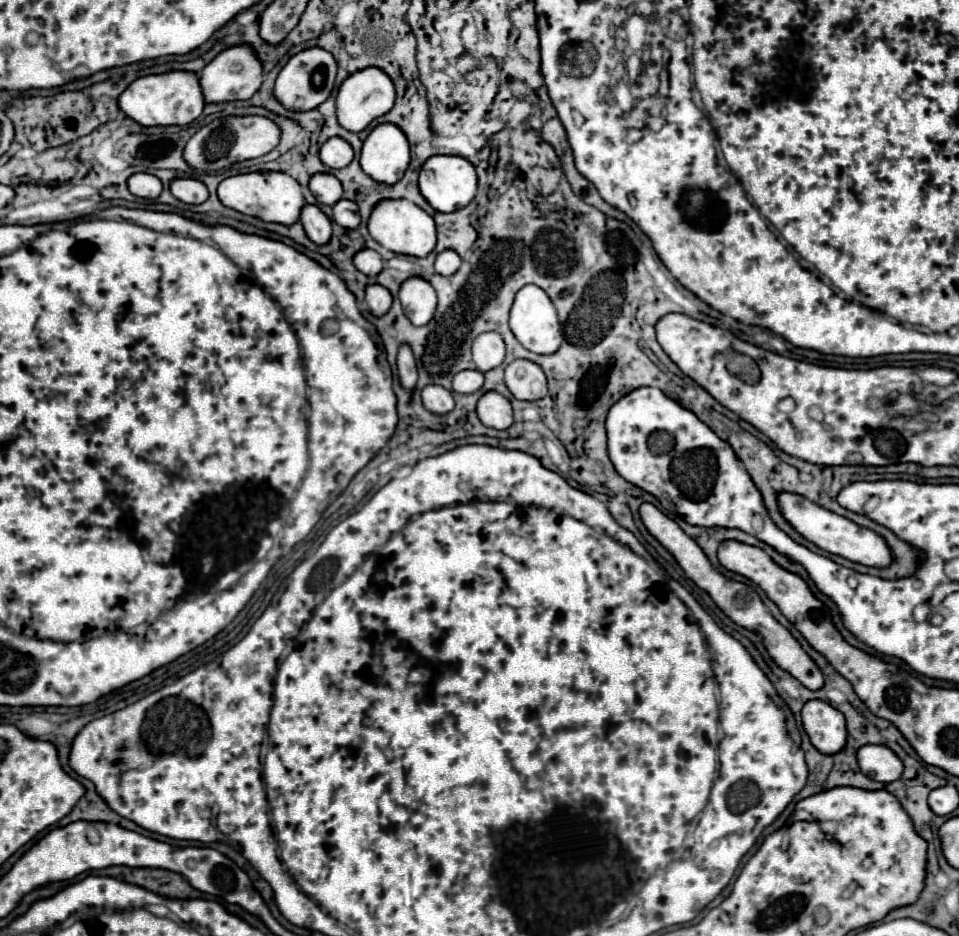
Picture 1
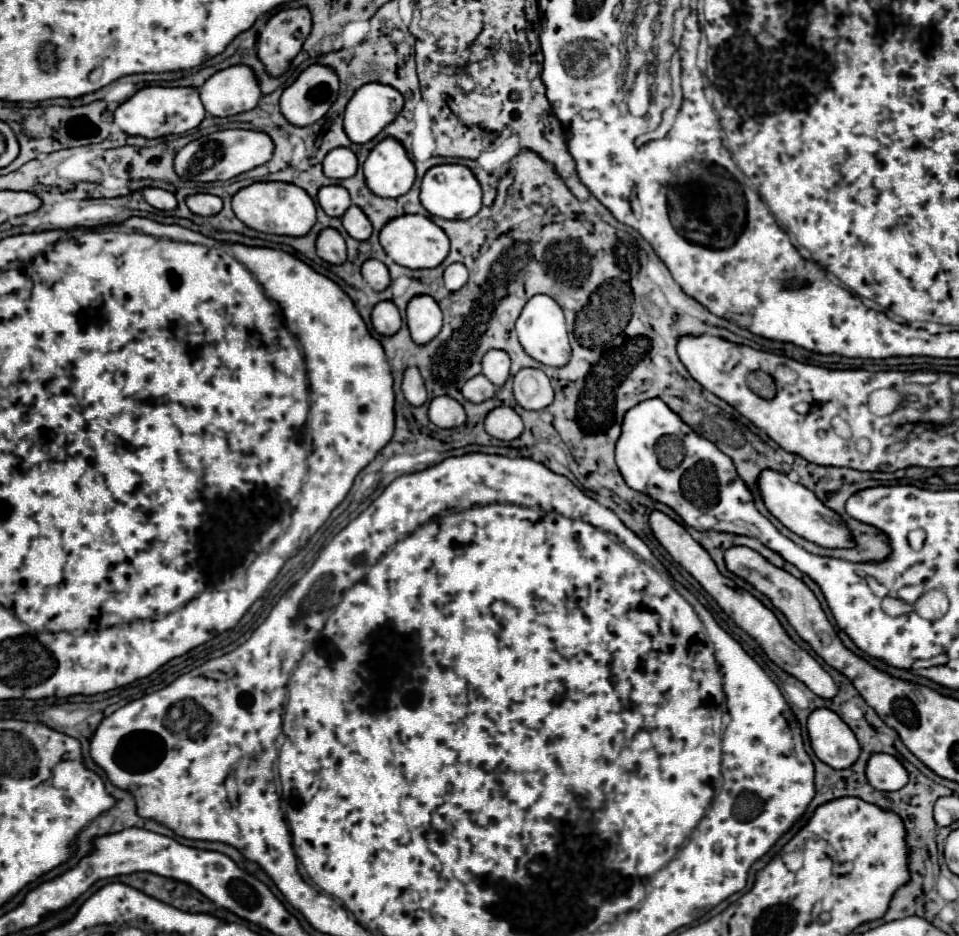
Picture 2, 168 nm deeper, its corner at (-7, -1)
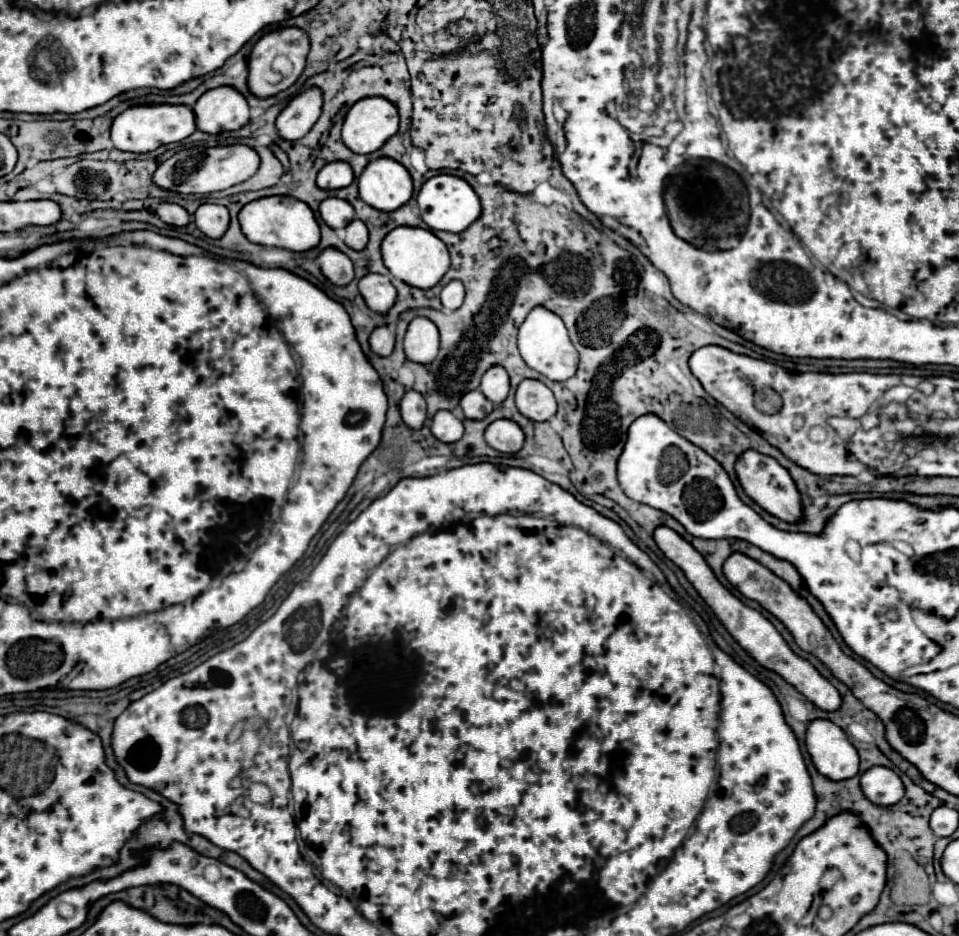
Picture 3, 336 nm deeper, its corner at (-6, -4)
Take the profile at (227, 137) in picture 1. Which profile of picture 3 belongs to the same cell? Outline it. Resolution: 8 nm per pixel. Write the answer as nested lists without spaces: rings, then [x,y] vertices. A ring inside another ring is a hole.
[[[242,143],[234,145],[216,145],[216,147],[190,147],[174,153],[168,161],[164,161],[156,173],[154,181],[162,189],[170,189],[176,193],[214,193],[238,185],[252,177],[260,167],[260,155]]]

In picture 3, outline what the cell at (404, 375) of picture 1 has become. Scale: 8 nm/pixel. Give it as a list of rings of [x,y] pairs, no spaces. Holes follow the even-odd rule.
[[[406,391],[400,401],[400,413],[408,427],[420,429],[426,423],[426,401],[418,391]]]

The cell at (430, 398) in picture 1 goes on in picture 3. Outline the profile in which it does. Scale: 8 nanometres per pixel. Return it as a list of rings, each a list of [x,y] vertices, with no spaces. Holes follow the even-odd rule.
[[[438,411],[430,421],[432,435],[442,443],[454,443],[462,437],[464,425],[452,411]]]

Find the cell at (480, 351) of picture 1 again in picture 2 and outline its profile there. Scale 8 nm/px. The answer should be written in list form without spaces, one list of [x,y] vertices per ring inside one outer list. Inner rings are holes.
[[[489,350],[483,356],[483,376],[501,388],[509,378],[509,356],[503,350]]]

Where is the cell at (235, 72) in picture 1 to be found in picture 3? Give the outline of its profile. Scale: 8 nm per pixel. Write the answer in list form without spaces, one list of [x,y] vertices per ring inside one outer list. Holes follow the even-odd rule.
[[[216,87],[206,91],[194,105],[196,127],[206,133],[234,131],[248,123],[250,107],[234,87]]]

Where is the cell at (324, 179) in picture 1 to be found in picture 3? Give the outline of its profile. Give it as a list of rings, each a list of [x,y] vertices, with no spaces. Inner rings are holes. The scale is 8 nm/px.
[[[328,197],[320,203],[320,217],[332,229],[342,229],[354,219],[354,207],[338,197]]]

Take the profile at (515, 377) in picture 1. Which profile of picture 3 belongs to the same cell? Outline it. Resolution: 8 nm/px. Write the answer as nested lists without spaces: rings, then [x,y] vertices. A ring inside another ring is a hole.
[[[524,379],[516,389],[516,407],[532,421],[548,421],[556,413],[556,399],[542,381]]]

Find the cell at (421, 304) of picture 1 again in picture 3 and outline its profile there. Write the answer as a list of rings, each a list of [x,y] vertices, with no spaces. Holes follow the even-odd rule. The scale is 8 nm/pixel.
[[[414,317],[404,337],[406,359],[432,363],[438,355],[438,327],[428,317]]]

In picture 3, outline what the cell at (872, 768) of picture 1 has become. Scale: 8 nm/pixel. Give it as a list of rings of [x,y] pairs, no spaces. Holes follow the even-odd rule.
[[[870,767],[862,777],[860,785],[864,795],[882,807],[898,803],[904,797],[902,779],[888,767]]]

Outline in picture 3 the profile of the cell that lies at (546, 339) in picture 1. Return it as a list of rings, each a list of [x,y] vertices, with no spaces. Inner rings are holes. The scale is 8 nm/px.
[[[540,305],[528,313],[528,317],[518,329],[518,351],[530,369],[542,373],[550,381],[566,381],[576,373],[578,367],[578,351],[568,339],[564,321],[556,313]]]

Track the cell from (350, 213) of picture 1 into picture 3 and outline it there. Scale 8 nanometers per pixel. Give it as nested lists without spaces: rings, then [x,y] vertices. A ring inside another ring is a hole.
[[[360,219],[350,221],[348,227],[346,227],[346,239],[344,241],[346,241],[348,247],[352,247],[356,251],[364,249],[366,243],[368,243],[368,227]]]

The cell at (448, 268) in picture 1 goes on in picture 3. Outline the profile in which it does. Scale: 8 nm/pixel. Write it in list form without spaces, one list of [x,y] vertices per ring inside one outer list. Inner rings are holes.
[[[450,281],[442,289],[440,299],[442,299],[444,309],[450,309],[450,311],[458,309],[462,305],[462,301],[464,301],[464,285],[462,285],[462,281]]]

